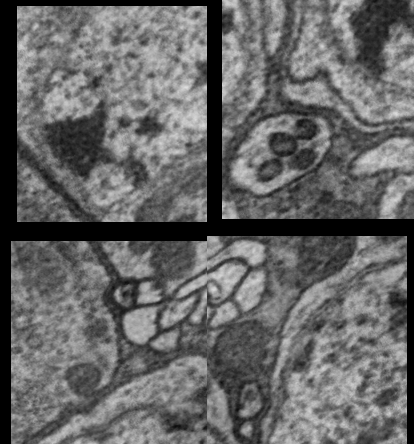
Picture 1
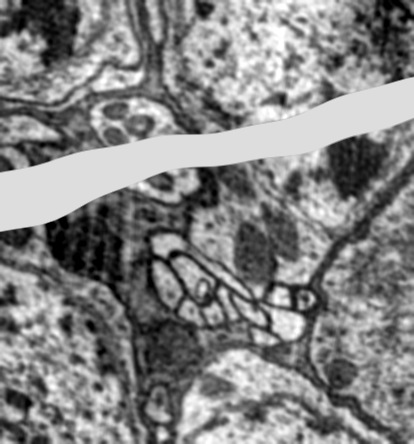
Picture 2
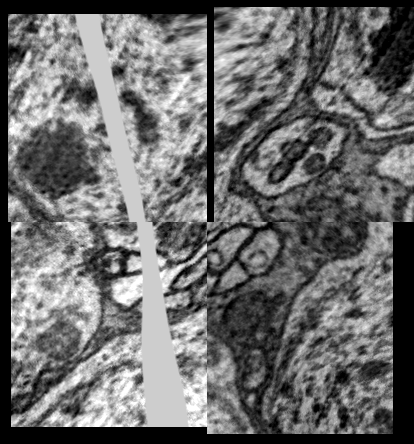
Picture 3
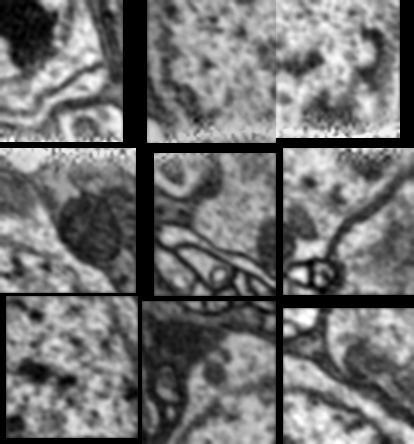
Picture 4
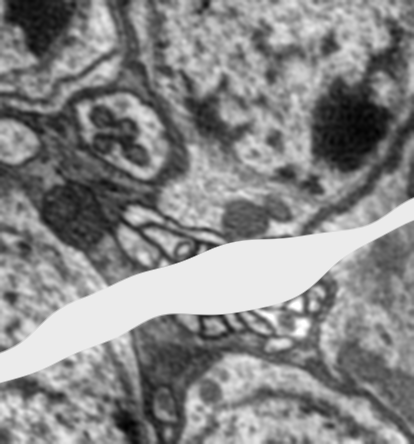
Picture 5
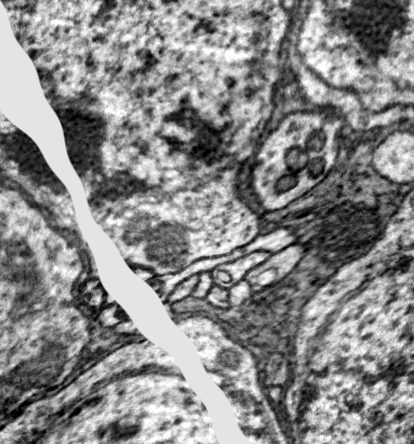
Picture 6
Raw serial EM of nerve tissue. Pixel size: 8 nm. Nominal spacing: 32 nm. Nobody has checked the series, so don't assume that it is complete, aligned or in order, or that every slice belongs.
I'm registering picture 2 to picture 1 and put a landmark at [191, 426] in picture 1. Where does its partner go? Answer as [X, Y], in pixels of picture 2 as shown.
[240, 418]

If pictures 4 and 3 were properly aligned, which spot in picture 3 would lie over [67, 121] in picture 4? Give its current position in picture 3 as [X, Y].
[341, 131]

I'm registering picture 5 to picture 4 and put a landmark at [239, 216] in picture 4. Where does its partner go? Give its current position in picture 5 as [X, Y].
[206, 197]

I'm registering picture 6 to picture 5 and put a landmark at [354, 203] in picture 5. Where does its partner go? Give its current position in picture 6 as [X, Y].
[47, 220]

